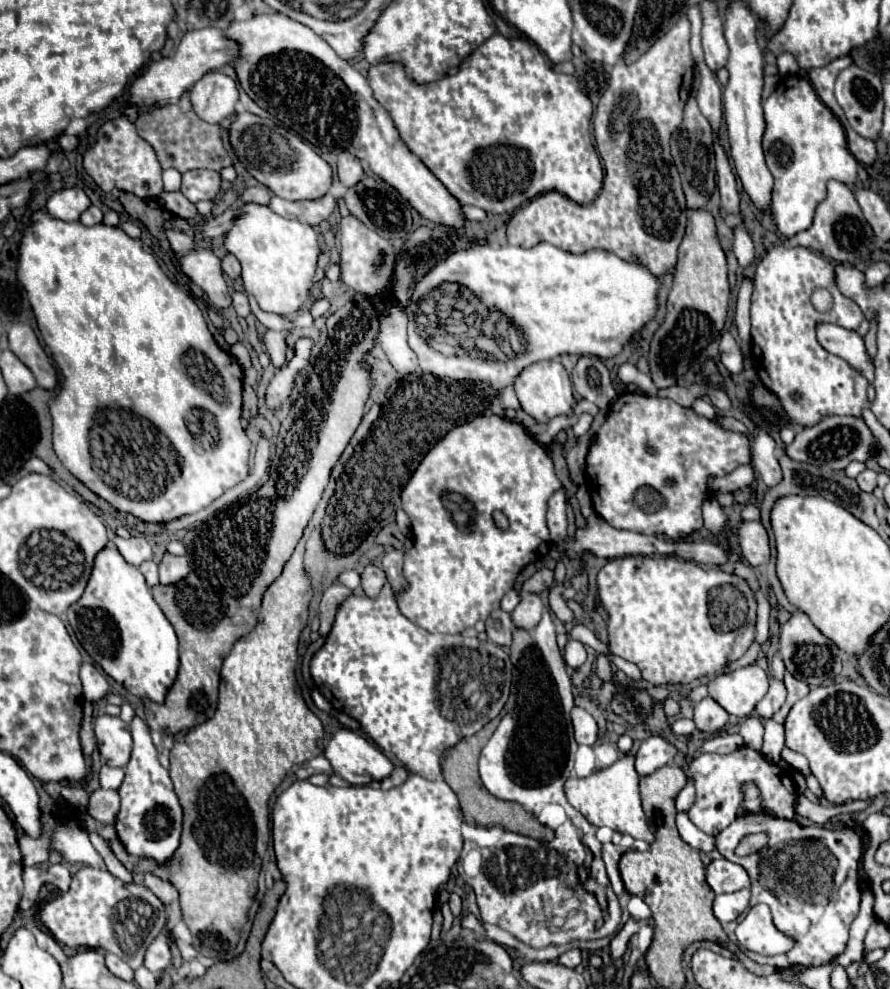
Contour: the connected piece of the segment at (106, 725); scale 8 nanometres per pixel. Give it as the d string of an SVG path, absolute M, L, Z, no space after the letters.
M97 716L95 736L105 762L109 766L123 768L131 756L131 734L127 730L127 724L119 716Z

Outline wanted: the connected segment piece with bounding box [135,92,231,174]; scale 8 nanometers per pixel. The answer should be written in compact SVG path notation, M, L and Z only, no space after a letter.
M185 92L177 104L145 110L137 122L137 132L139 136L149 142L157 154L157 160L163 170L175 168L181 174L187 170L195 168L209 168L209 170L219 170L223 166L231 166L231 158L225 152L219 136L219 126L217 124L207 124L203 122L193 110L189 102L189 94Z

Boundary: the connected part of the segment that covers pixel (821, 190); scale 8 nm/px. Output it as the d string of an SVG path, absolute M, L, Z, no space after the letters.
M781 78L777 90L763 102L763 110L767 122L763 150L775 178L771 214L777 230L789 238L811 226L815 206L825 198L827 180L835 178L843 184L853 184L857 180L857 160L847 148L841 122L819 100L807 78Z

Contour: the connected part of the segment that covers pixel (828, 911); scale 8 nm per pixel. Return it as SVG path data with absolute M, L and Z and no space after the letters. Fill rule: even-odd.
M745 784L743 792L745 792L743 810L731 826L727 826L721 834L717 834L717 850L727 860L731 860L747 870L747 874L751 878L751 906L765 902L773 912L775 926L781 926L781 930L791 934L797 942L795 948L787 954L777 954L777 956L769 956L769 958L750 951L746 951L745 954L753 962L769 964L777 970L797 966L797 964L799 966L823 966L823 964L831 962L833 958L837 958L839 954L843 954L843 950L847 948L847 940L849 940L849 926L855 920L855 916L859 914L861 890L859 890L857 870L859 870L859 860L863 856L863 840L853 828L847 828L847 826L837 828L837 830L829 830L829 828L821 828L821 826L801 826L793 820L765 816L759 812L759 800L755 796L757 788L753 784ZM753 832L767 832L767 836L769 836L767 846L755 854L739 858L735 854L739 840L747 834L753 834Z

